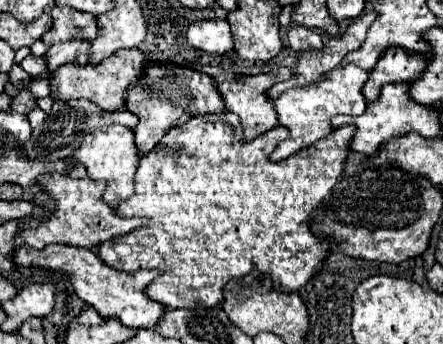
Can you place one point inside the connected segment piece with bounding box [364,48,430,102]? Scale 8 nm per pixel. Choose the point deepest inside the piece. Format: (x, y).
(395, 65)

